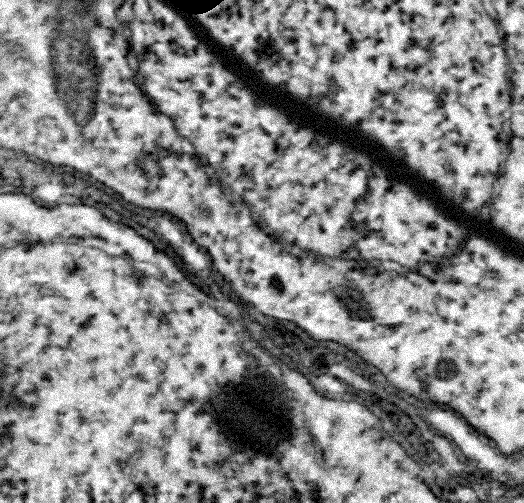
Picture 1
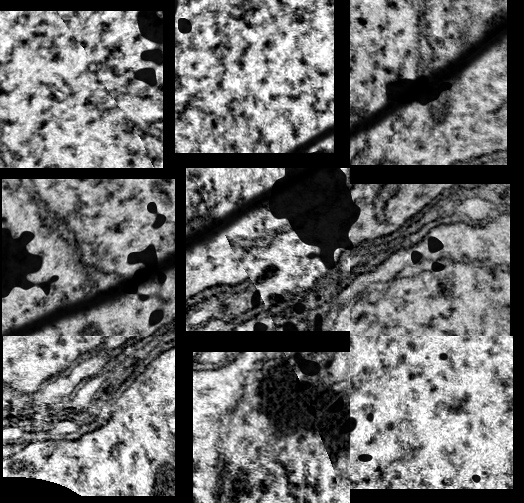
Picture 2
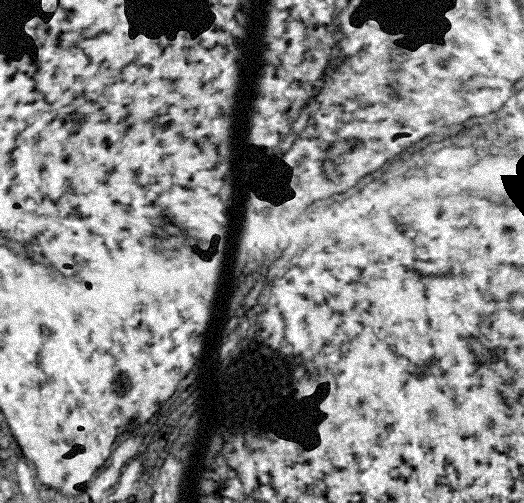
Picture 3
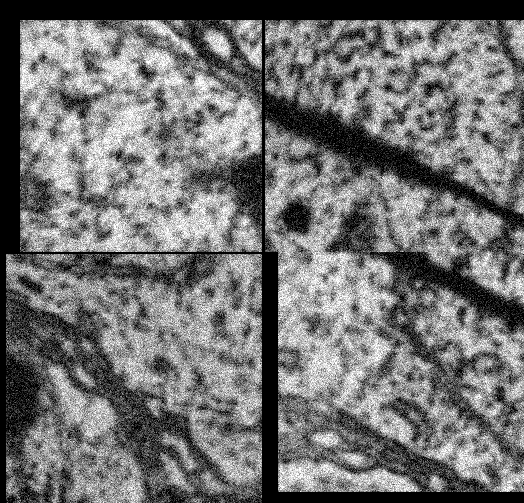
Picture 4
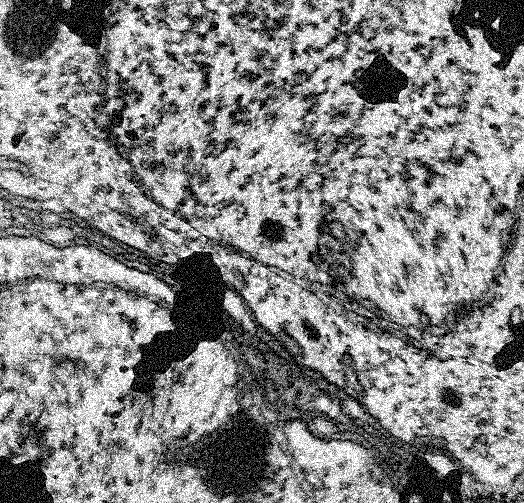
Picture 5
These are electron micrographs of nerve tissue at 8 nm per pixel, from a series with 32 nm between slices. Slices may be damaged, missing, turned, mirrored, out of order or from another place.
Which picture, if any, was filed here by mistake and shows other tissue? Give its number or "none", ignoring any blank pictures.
none

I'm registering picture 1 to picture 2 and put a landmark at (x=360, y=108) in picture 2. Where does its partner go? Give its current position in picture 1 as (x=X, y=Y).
(x=186, y=78)

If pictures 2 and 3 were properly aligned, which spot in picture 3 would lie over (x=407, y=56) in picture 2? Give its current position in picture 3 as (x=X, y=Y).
(x=319, y=3)

